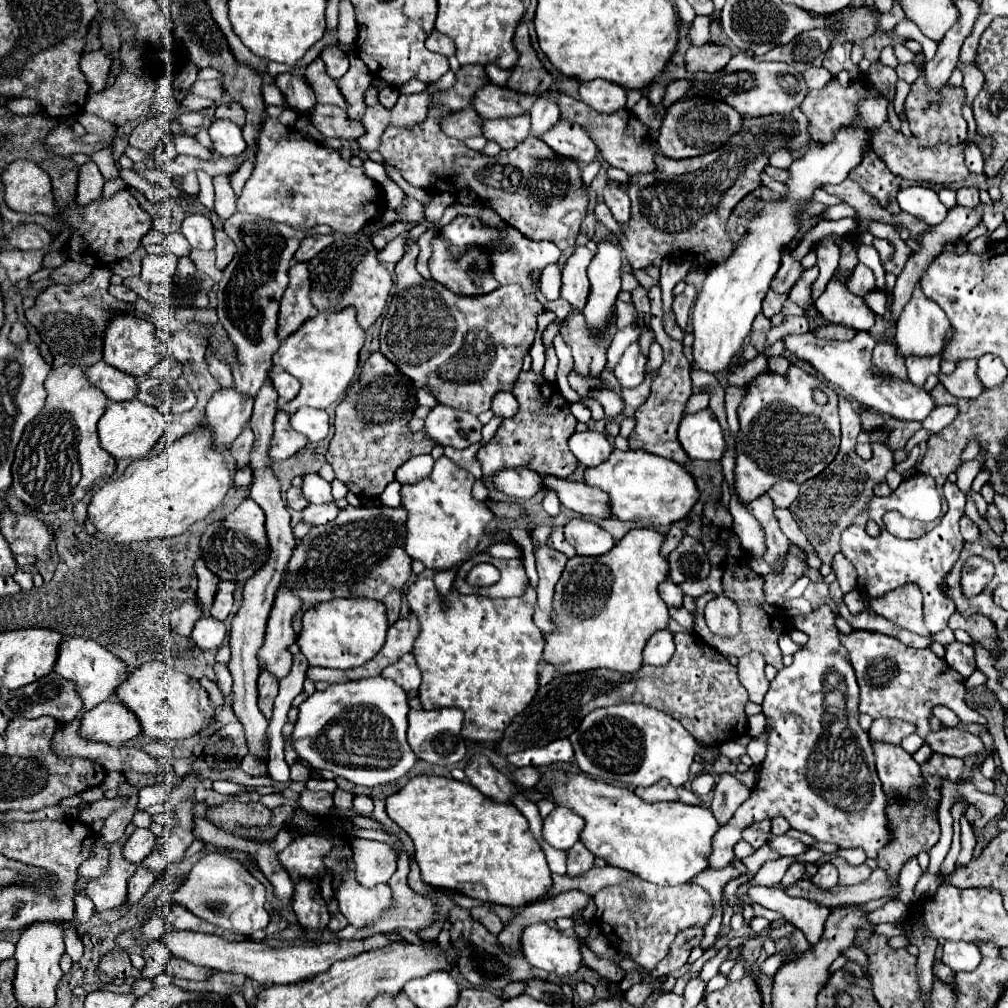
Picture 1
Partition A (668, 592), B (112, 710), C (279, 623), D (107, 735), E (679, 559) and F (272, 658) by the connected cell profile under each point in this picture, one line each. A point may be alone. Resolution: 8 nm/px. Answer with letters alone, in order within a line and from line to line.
A
B D
C F
E

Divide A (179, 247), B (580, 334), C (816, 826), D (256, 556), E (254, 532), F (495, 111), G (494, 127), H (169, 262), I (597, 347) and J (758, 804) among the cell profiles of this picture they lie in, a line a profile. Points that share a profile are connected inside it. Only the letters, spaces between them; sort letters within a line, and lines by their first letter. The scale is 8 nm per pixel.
A
B I
C J
D E
F
G
H

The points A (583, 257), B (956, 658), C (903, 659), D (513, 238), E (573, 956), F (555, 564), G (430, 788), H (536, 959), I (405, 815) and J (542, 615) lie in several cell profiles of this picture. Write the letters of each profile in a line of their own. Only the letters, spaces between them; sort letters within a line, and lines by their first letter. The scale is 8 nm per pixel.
A
B
C
D
E H
F J
G I

